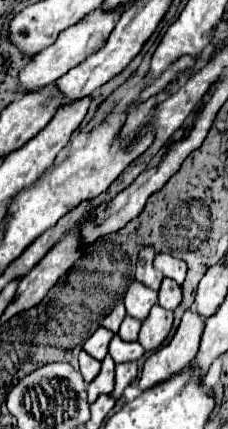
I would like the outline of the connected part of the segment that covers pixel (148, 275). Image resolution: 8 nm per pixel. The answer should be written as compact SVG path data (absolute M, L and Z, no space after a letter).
M143 247L141 253L139 253L139 259L137 259L137 273L135 273L135 279L147 287L151 287L153 291L159 291L159 285L161 285L161 279L163 275L159 271L155 271L153 267L153 249L151 247Z

